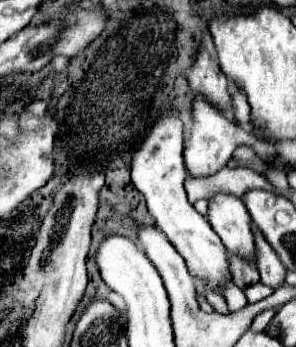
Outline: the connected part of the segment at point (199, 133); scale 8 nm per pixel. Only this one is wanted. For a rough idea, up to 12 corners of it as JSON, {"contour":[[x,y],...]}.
{"contour":[[194,96],[184,162],[194,178],[216,174],[238,146],[264,162],[270,144]]}

